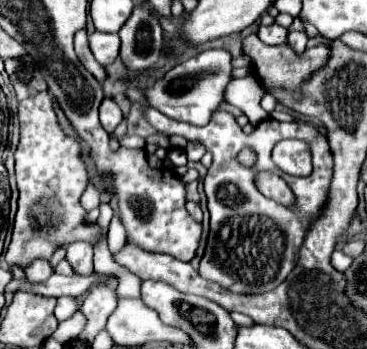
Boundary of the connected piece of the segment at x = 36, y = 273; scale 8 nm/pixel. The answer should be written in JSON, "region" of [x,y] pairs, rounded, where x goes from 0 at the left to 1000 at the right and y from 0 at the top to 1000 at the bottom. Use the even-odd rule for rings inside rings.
{"region":[[[95,745],[95,751],[68,774],[68,791],[74,791],[74,802],[79,802],[84,814],[112,814],[112,808],[123,808],[139,785],[144,785],[144,768],[139,768],[139,756],[123,751],[123,745]]]}

